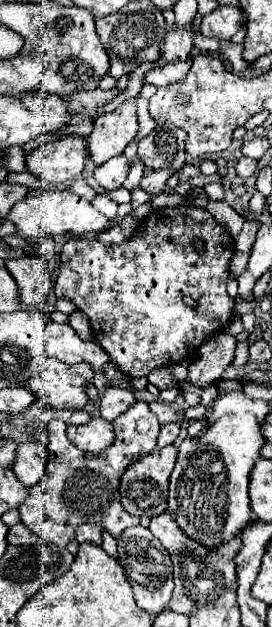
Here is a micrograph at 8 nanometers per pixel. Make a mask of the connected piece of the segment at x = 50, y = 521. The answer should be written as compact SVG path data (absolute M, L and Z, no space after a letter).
M136 401L124 415L120 415L114 421L114 443L94 455L82 453L68 441L66 423L62 419L52 419L46 429L50 437L50 459L44 479L28 489L26 501L18 507L20 521L38 537L54 541L58 547L66 547L74 539L80 523L102 525L114 539L118 539L126 527L138 525L140 519L124 511L118 485L120 475L124 475L128 465L144 455L150 455L156 447L160 423L150 411L148 403Z

